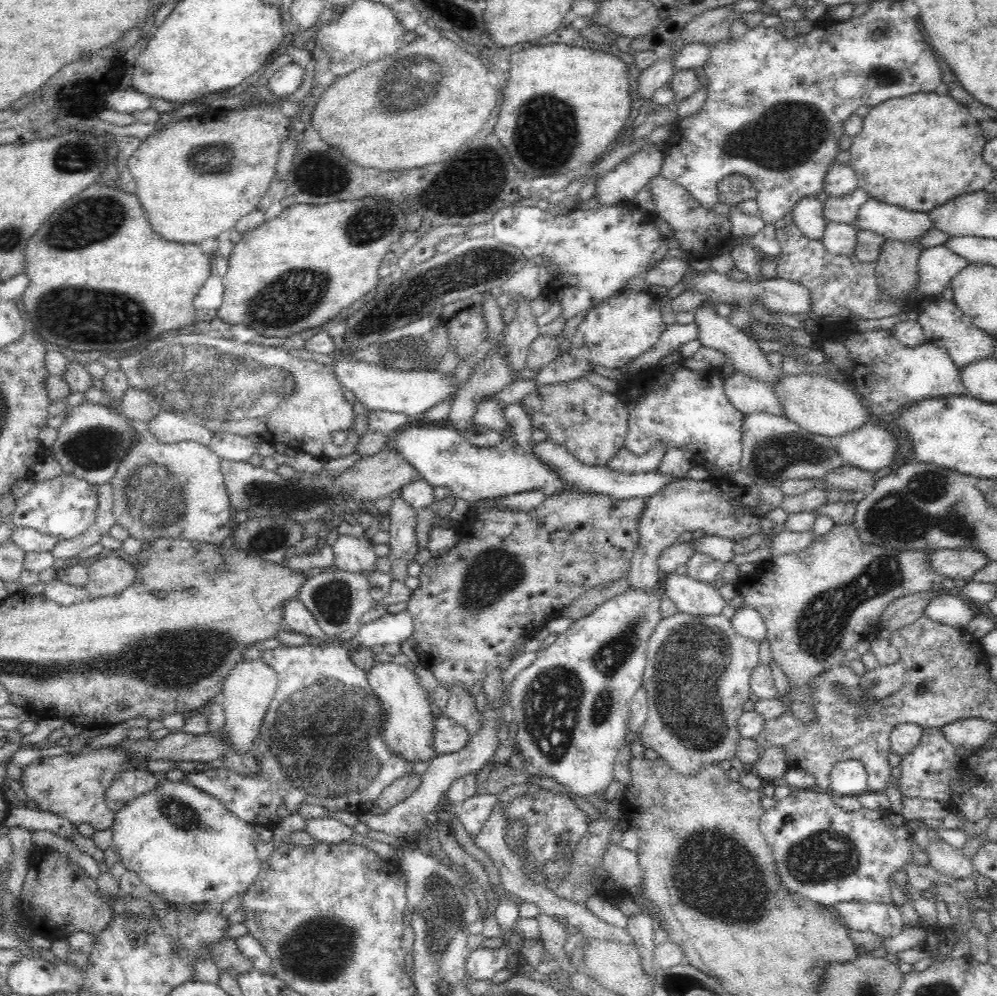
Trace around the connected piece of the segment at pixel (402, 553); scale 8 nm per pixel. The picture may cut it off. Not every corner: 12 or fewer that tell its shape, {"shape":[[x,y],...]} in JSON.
{"shape":[[398,496],[390,509],[390,561],[395,581],[418,552],[416,512]]}

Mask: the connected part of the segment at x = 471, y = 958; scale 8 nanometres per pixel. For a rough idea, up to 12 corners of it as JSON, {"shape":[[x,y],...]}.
{"shape":[[484,945],[467,952],[467,979],[491,979],[512,951]]}

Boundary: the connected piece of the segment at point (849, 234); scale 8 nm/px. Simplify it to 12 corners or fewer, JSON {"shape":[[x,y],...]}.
{"shape":[[826,219],[822,244],[833,255],[854,255],[857,229]]}

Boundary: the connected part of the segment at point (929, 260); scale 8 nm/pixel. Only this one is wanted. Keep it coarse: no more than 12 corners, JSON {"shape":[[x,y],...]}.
{"shape":[[944,245],[918,256],[918,295],[940,295],[968,263]]}

